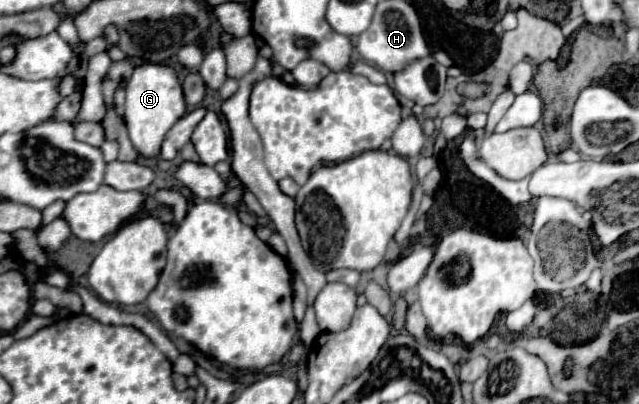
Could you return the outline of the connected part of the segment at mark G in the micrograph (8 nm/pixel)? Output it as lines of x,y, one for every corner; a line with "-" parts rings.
142,64
134,68
132,78
126,84
126,128
132,144
142,156
158,156
164,134
180,120
186,112
186,102
182,94
176,70
166,64

